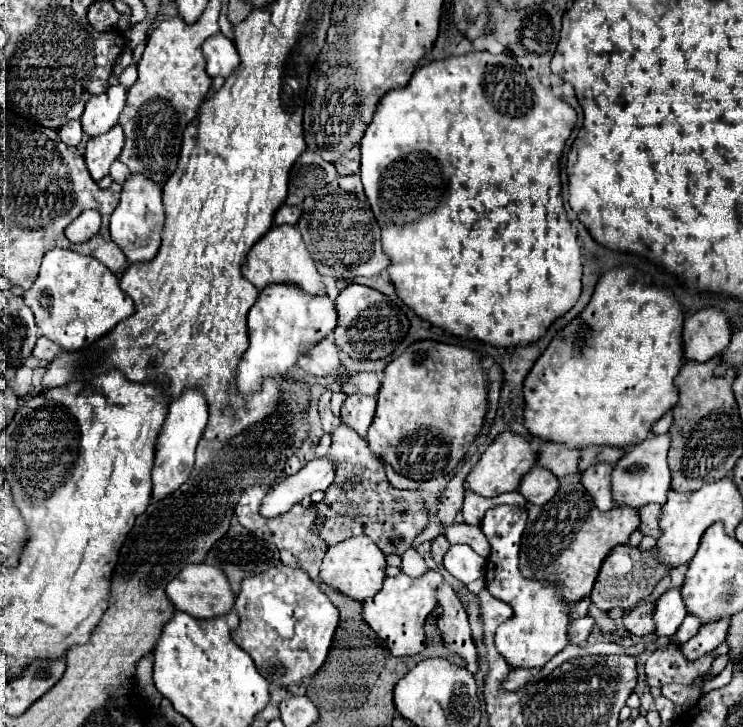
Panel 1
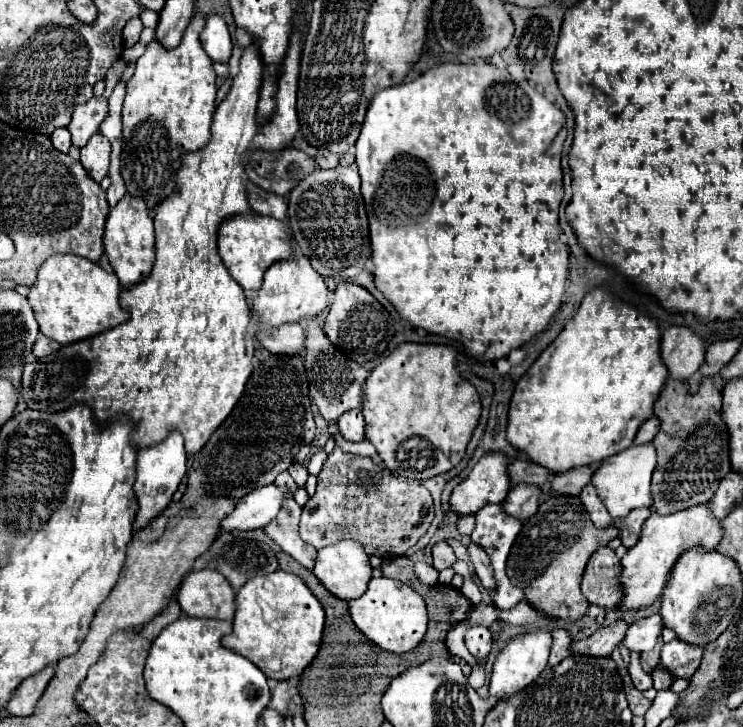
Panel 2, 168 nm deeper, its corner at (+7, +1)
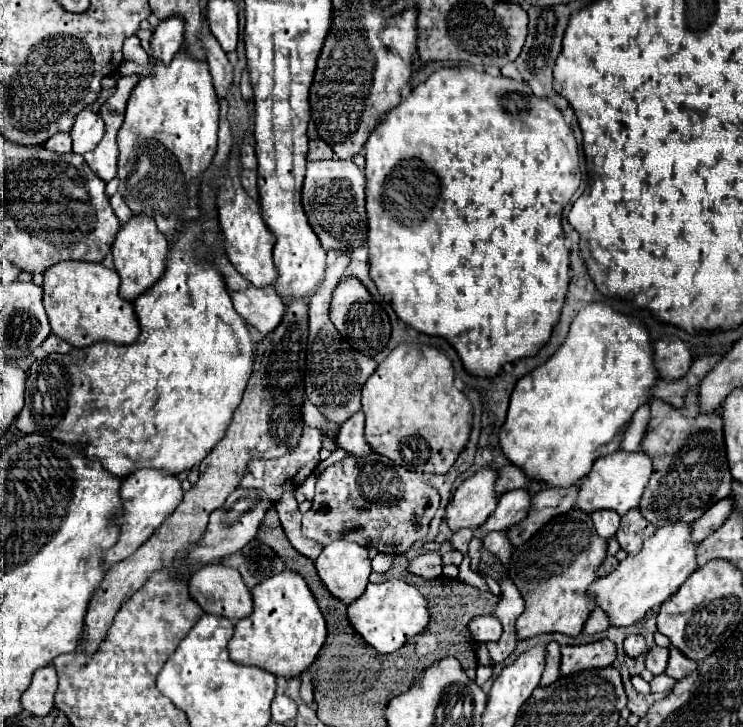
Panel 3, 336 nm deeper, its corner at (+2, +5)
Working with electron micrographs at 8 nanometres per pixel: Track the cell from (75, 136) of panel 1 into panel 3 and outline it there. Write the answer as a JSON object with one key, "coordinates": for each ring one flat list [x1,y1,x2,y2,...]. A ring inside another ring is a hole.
{"coordinates":[[56,133,44,143,44,147,48,151,54,151,54,153,70,153,72,151,72,139,68,133]]}

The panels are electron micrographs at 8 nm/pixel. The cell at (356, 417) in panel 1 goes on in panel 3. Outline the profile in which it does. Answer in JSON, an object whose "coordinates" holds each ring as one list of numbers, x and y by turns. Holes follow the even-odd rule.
{"coordinates":[[354,413,342,427,336,437,336,445,344,449,348,455,364,457,370,453,370,445,364,439,364,413]]}

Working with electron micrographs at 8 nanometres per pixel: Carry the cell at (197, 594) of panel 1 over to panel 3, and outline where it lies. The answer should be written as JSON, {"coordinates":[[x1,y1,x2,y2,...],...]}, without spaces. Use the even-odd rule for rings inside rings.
{"coordinates":[[204,565,190,577,192,599,212,615,240,621,252,613,252,595,242,575,224,565]]}

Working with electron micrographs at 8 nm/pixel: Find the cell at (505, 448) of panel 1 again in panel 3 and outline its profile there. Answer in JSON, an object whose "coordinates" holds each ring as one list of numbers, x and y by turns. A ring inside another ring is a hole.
{"coordinates":[[486,467,466,479,452,497,452,503,446,507,444,521,450,531,458,531,464,527,480,527,488,515,496,509,498,495,494,491,496,471]]}

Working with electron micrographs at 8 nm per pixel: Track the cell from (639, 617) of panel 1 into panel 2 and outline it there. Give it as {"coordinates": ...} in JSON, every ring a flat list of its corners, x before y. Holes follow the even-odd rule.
{"coordinates":[[617,619,613,625,607,625,607,627,601,627,599,631,595,631,591,637,587,637,583,641,575,641,571,651,581,653,581,655,607,657,625,639,627,627,629,627,627,621]]}

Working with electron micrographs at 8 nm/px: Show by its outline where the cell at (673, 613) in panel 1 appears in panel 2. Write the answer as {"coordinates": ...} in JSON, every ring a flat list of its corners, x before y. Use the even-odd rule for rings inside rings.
{"coordinates":[[659,613,651,615,651,617,643,617,639,621,635,621,625,637,625,647,631,651,651,651,657,643,657,639,661,637,663,631,663,619]]}

